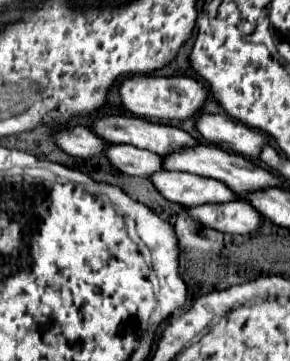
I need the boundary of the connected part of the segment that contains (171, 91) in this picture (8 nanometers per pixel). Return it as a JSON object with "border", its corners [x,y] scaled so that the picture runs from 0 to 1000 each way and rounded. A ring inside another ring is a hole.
{"border":[[[455,211],[414,233],[414,271],[428,283],[428,299],[469,321],[545,332],[648,332],[703,299],[717,249],[703,244],[703,233],[655,211]]]}

